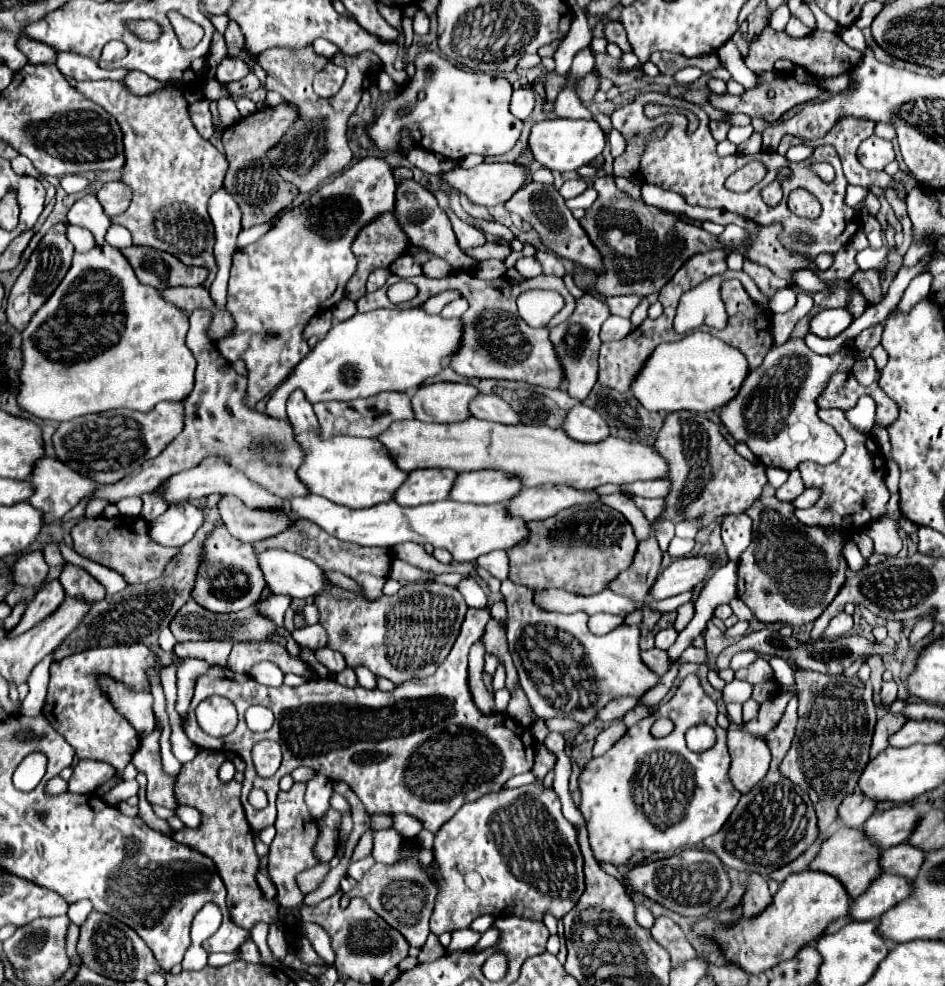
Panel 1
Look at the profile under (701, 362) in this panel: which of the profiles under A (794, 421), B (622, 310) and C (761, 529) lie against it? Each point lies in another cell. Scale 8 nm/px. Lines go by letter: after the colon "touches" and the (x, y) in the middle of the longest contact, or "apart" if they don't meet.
A: touches (736, 392)
B: apart
C: apart

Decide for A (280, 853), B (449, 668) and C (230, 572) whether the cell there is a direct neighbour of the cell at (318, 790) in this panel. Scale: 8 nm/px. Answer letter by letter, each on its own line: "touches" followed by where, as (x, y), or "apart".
A: touches (306, 804)
B: touches (325, 776)
C: apart

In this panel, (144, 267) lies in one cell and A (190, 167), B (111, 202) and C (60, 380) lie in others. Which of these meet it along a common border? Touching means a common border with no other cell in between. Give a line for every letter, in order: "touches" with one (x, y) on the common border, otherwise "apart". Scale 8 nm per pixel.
A: touches (173, 255)
B: apart
C: touches (136, 275)

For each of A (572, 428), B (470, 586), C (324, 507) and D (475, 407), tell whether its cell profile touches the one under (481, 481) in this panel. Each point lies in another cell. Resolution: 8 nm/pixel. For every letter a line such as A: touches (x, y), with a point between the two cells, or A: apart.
A: apart
B: apart
C: touches (475, 503)
D: apart

